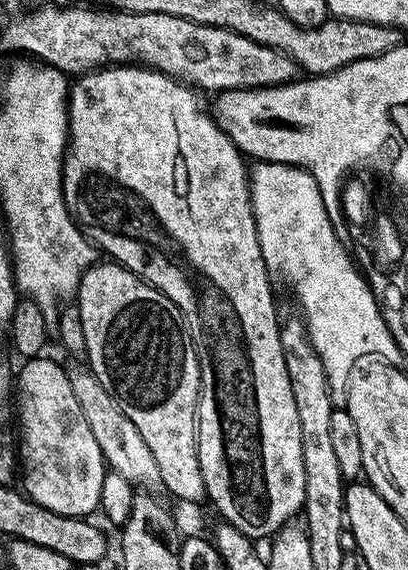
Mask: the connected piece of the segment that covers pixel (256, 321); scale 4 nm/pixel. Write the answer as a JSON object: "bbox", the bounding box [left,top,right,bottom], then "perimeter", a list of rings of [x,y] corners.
{"bbox":[64,62,306,538],"perimeter":[[[129,62],[127,64],[118,64],[115,66],[105,66],[90,72],[77,75],[74,83],[71,85],[68,93],[68,147],[64,153],[64,205],[68,207],[68,213],[72,219],[76,221],[76,225],[80,227],[84,237],[91,240],[93,245],[101,253],[104,252],[105,257],[111,258],[115,263],[120,264],[124,268],[128,268],[135,276],[140,277],[145,284],[149,284],[151,288],[157,288],[162,294],[166,294],[166,298],[170,298],[170,302],[174,302],[174,306],[178,306],[178,310],[182,310],[184,315],[184,323],[188,326],[188,332],[192,336],[192,345],[196,347],[196,357],[200,359],[200,405],[196,411],[196,441],[198,442],[198,462],[202,470],[202,478],[204,479],[204,491],[207,499],[212,499],[212,504],[221,512],[223,519],[227,523],[232,524],[238,530],[242,530],[242,534],[259,538],[259,536],[268,536],[267,538],[275,537],[276,533],[293,519],[292,516],[301,511],[304,506],[304,495],[306,494],[306,470],[302,470],[302,430],[298,426],[298,406],[294,406],[294,390],[290,390],[290,374],[286,374],[286,358],[282,354],[282,342],[280,341],[280,320],[276,316],[276,300],[272,297],[272,284],[270,273],[266,262],[262,258],[262,246],[258,242],[258,230],[256,229],[256,219],[252,213],[252,193],[250,191],[250,172],[244,163],[245,157],[242,155],[240,149],[234,146],[232,139],[226,135],[225,132],[217,126],[216,121],[212,119],[209,109],[206,104],[200,101],[201,93],[195,87],[189,86],[176,79],[175,76],[167,76],[165,72],[158,72],[154,68],[147,66],[137,66],[135,63]]]}

